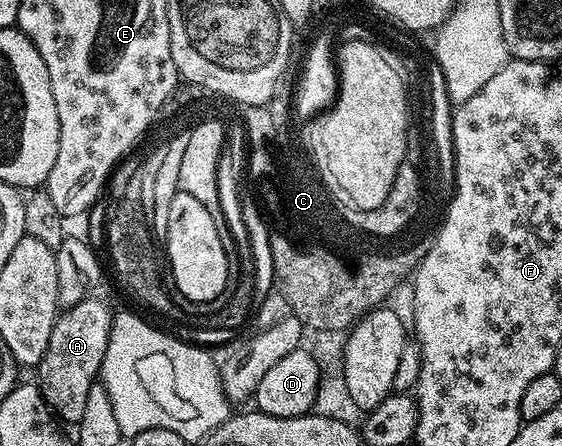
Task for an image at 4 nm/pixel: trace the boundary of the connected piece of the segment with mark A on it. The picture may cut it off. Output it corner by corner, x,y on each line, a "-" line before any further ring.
91,294
76,302
76,306
59,311
58,321
52,326
52,334
48,338
48,350
36,365
36,380
42,389
42,397
55,417
67,425
70,423
70,426
77,425
78,420
84,418
88,390
92,390
99,379
110,341
112,308
97,300
96,296

